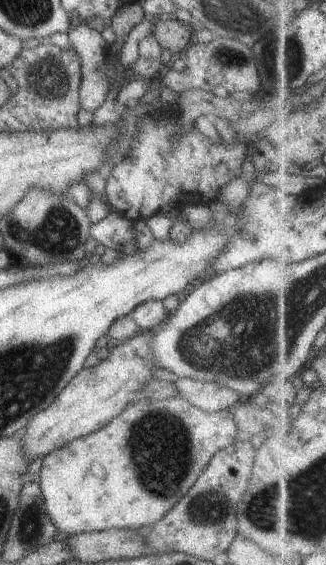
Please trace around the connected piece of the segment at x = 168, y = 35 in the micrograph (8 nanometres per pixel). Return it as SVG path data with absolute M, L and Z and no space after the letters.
M177 18L158 20L151 32L161 49L167 49L175 57L181 55L188 47L191 33L197 25L188 25Z

